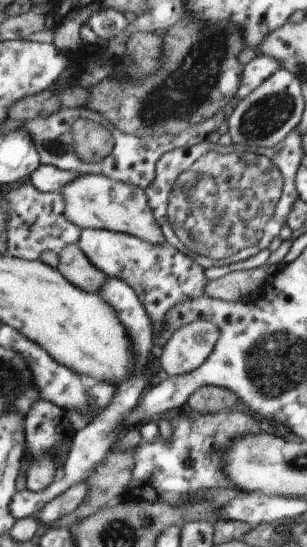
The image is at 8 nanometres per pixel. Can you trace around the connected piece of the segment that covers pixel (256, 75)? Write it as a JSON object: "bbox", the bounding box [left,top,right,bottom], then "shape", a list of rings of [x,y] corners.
{"bbox":[236,53,280,101],"shape":[[[260,53],[254,56],[248,63],[245,63],[241,82],[236,93],[239,101],[245,98],[253,89],[260,86],[262,81],[280,68],[280,61],[272,59],[269,55]]]}

